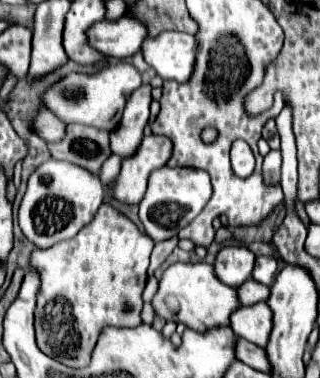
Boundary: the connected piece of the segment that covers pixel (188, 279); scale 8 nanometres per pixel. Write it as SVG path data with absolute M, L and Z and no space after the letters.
M175 263L171 265L161 281L159 291L153 297L155 313L163 319L173 319L177 323L185 323L187 327L205 333L215 327L229 327L229 317L235 309L239 309L237 289L225 285L217 275L215 267L209 263Z

